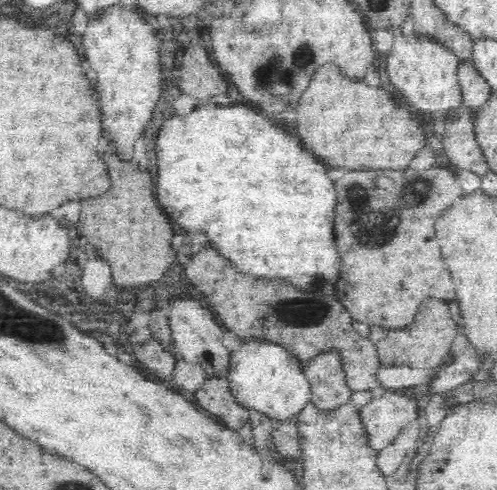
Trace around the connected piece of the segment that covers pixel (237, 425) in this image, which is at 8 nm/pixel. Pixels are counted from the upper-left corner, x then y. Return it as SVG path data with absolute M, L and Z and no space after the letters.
M210 376L195 392L197 403L221 420L228 428L240 431L249 420L249 409L244 408L231 393L226 377Z

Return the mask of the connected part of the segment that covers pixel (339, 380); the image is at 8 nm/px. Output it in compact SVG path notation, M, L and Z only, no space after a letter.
M324 350L302 366L303 373L311 384L311 401L316 408L334 410L342 404L352 402L350 395L353 390L348 386L344 369L342 355L337 350Z

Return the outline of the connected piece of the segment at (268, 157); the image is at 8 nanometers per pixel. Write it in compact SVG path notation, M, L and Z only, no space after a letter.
M212 101L202 103L202 108L190 112L188 116L174 116L174 118L166 120L162 124L162 128L159 128L160 132L155 144L158 166L156 198L164 206L166 214L176 224L180 224L182 228L192 230L192 232L204 232L204 234L208 234L212 246L218 248L222 252L222 256L230 260L230 263L238 271L246 274L252 273L266 278L283 278L302 290L317 290L326 296L332 295L335 292L335 284L340 277L340 270L342 270L340 253L336 250L336 242L334 242L336 188L334 188L334 182L328 176L326 166L320 164L320 162L316 162L316 156L312 152L304 150L302 144L300 144L300 140L296 136L284 132L282 126L278 126L276 121L278 120L272 120L272 118L262 116L260 112L256 112L252 107L248 108L247 103L244 102L241 104L234 102L226 106L222 105L222 108L216 108Z

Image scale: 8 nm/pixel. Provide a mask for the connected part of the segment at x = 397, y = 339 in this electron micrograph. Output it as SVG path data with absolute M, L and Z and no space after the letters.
M426 298L412 324L402 328L371 326L368 338L377 347L383 366L410 365L412 368L433 370L442 364L456 336L456 324L448 312L448 304L438 298Z

